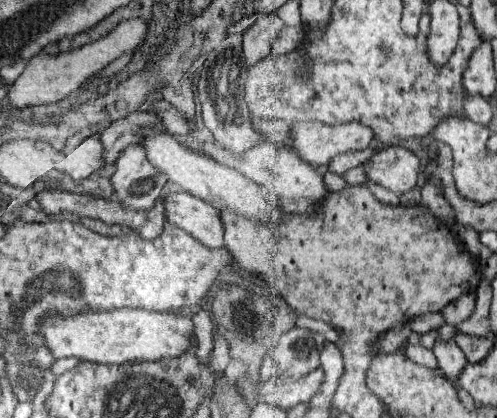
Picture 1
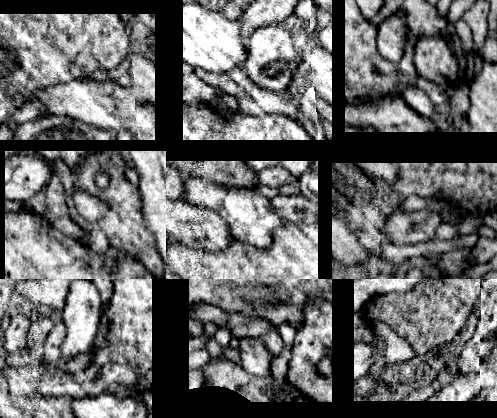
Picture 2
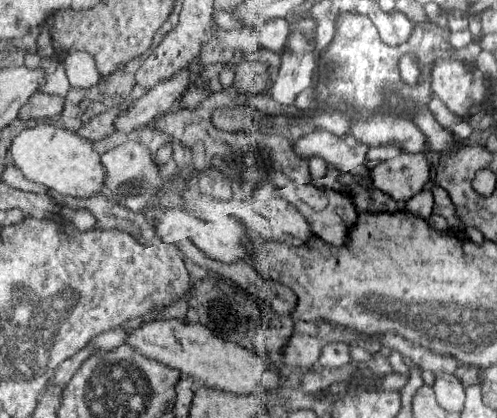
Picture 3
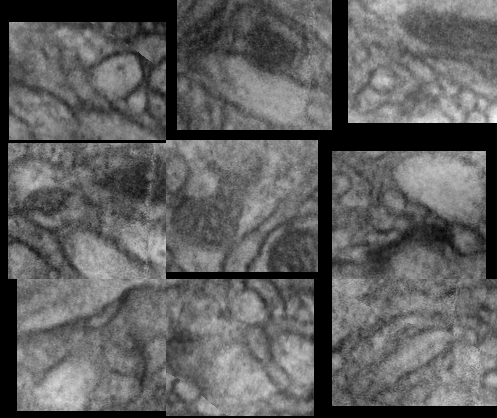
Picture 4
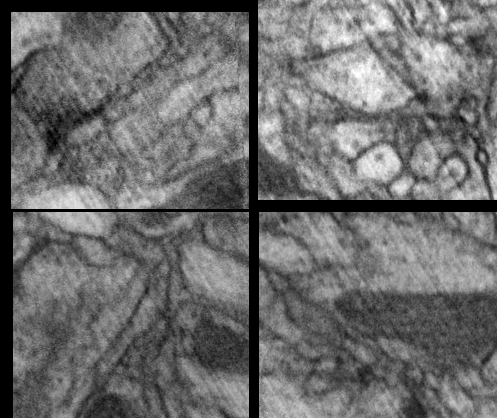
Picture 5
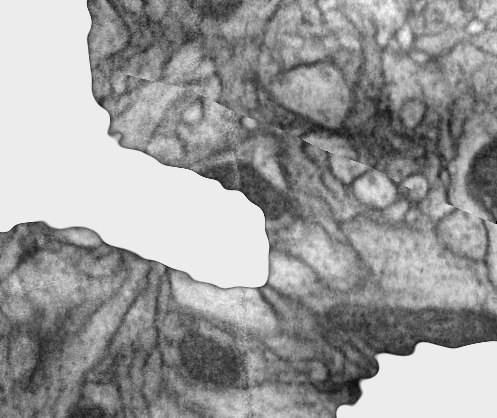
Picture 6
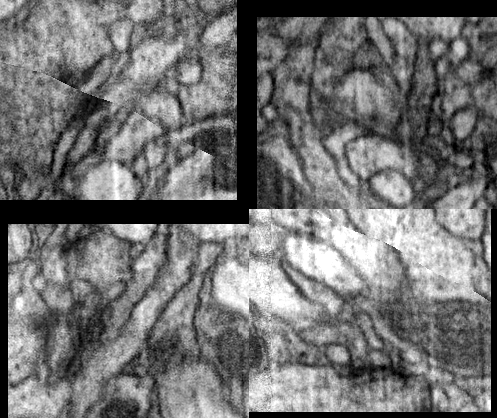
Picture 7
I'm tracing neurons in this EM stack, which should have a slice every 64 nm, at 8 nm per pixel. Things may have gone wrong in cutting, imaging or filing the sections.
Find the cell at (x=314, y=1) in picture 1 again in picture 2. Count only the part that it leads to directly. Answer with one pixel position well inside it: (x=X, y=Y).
(x=82, y=311)

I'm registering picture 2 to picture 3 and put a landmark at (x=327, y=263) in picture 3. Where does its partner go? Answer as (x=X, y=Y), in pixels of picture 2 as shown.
(x=259, y=276)

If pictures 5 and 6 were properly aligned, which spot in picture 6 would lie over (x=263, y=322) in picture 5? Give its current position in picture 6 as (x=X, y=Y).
(x=253, y=333)

